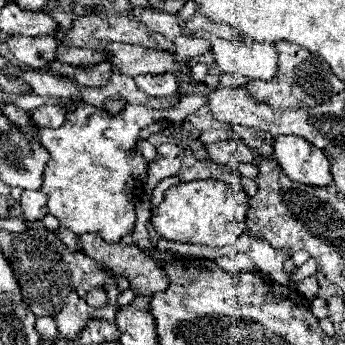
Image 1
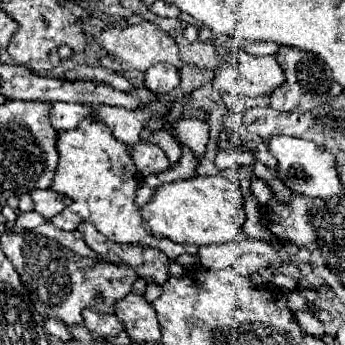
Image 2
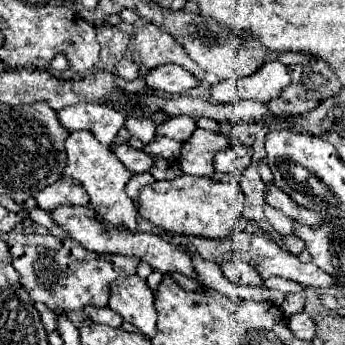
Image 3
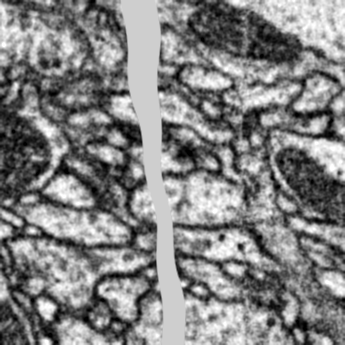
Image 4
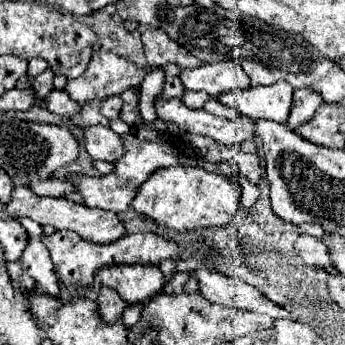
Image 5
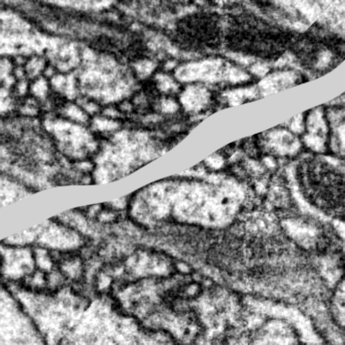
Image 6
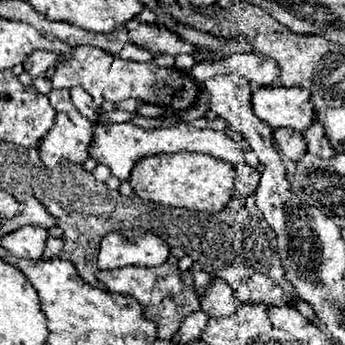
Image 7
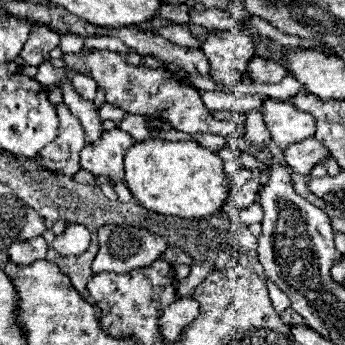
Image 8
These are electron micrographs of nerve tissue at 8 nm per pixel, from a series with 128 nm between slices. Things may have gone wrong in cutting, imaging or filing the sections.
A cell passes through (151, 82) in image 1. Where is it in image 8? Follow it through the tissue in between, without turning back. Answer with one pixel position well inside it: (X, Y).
(260, 71)

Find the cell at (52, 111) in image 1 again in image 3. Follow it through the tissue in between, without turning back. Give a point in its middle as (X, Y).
(106, 124)

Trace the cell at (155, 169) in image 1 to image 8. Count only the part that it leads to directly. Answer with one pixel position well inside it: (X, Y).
(63, 155)

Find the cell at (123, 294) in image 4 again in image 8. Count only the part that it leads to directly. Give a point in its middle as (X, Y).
(122, 251)

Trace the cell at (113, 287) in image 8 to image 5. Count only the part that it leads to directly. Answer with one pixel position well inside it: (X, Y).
(111, 307)

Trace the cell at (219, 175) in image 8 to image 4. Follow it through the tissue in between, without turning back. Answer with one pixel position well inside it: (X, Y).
(203, 199)

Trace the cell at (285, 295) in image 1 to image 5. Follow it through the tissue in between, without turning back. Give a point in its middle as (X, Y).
(190, 326)

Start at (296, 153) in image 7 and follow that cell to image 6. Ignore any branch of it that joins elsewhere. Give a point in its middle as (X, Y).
(276, 141)

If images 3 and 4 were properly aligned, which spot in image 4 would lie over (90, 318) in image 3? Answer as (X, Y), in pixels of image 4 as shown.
(84, 319)

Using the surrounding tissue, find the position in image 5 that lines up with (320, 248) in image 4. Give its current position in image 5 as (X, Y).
(316, 249)

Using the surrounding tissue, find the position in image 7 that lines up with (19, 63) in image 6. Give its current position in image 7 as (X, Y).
(25, 70)

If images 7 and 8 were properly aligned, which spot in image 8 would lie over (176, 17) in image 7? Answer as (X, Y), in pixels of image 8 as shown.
(172, 23)

